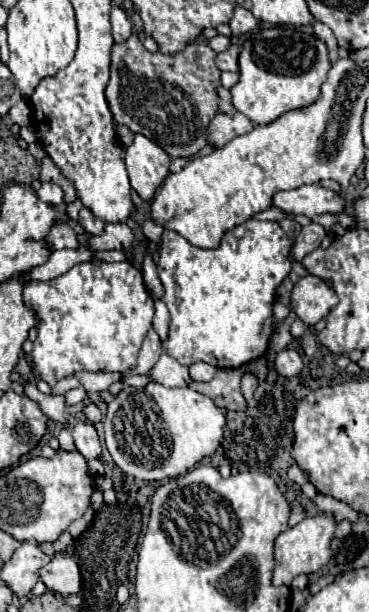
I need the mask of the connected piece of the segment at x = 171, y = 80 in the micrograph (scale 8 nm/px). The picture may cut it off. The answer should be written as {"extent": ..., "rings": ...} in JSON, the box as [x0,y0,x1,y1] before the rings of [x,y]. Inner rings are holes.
{"extent":[105,36,221,158],"rings":[[[137,36],[115,44],[111,52],[111,78],[105,98],[117,126],[127,126],[133,134],[143,134],[159,144],[171,158],[191,158],[209,138],[209,122],[219,110],[217,88],[221,72],[215,66],[215,52],[205,42],[187,44],[185,52],[167,56],[147,52]]]}

